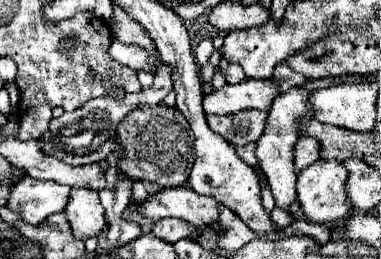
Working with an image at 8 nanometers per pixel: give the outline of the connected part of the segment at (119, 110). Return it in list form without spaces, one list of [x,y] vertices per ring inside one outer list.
[[[161,64],[157,68],[155,82],[149,88],[143,88],[141,92],[135,92],[135,94],[127,94],[119,102],[111,100],[111,98],[103,98],[103,96],[93,98],[93,100],[85,102],[81,108],[77,108],[73,112],[65,112],[61,118],[53,118],[51,126],[43,134],[43,150],[45,150],[45,154],[55,156],[69,166],[101,162],[117,146],[117,124],[135,108],[161,104],[169,92],[171,92],[171,70],[167,70],[167,66]]]

